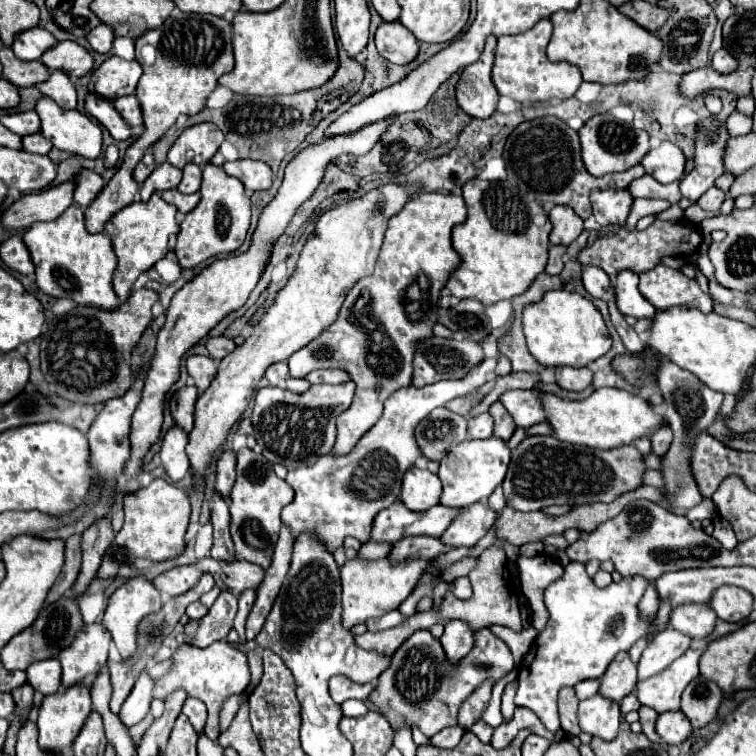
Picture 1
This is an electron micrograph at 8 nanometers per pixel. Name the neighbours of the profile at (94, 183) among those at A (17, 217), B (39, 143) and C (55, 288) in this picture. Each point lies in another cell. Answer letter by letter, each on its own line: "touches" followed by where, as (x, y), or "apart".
A: touches (74, 190)
B: apart
C: touches (79, 205)

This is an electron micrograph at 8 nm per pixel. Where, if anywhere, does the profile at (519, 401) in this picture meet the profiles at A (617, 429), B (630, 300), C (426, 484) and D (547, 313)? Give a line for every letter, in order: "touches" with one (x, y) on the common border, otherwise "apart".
A: touches (542, 406)
B: apart
C: apart
D: apart

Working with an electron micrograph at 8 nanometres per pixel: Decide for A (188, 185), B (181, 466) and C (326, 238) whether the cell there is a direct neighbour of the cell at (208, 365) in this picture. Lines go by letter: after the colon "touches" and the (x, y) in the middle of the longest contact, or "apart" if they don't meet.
A: apart
B: apart
C: touches (213, 380)

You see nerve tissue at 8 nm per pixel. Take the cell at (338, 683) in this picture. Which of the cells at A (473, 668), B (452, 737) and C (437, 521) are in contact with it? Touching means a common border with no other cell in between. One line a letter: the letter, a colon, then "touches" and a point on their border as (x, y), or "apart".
A: touches (371, 690)
B: apart
C: apart

